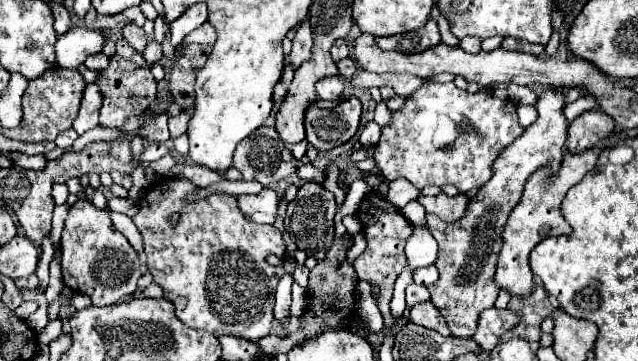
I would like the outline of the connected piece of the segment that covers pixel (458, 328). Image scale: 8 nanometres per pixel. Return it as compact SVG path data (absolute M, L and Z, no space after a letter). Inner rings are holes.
M543 87L543 95L537 101L539 117L533 125L525 129L521 137L517 137L507 149L503 149L501 157L495 161L493 177L479 189L479 193L469 201L467 213L463 219L455 223L445 223L441 217L427 213L427 227L439 243L439 253L435 267L439 269L439 281L429 285L431 303L445 317L451 333L459 339L471 339L477 329L479 313L491 307L497 299L499 287L493 283L499 249L503 247L503 225L511 213L511 209L519 203L523 195L525 181L539 167L549 165L553 171L559 169L563 157L563 145L567 137L567 119L563 115L565 97L563 89Z

